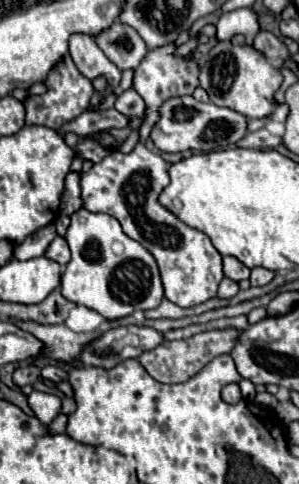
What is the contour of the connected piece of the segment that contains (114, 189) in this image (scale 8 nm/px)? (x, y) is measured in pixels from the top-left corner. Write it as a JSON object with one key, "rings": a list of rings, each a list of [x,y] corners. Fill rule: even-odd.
{"rings":[[[139,138],[137,146],[129,154],[123,154],[121,150],[113,150],[99,164],[93,164],[89,172],[81,174],[81,200],[83,200],[83,208],[87,208],[89,212],[103,212],[117,218],[123,226],[123,232],[133,240],[137,240],[139,244],[143,244],[155,256],[161,270],[165,298],[177,306],[189,308],[217,296],[217,286],[223,280],[223,266],[221,266],[221,254],[215,250],[211,240],[203,236],[203,232],[183,224],[177,216],[173,216],[167,208],[159,204],[157,200],[159,192],[169,182],[167,168],[169,164],[159,154],[147,150],[145,142]]]}

